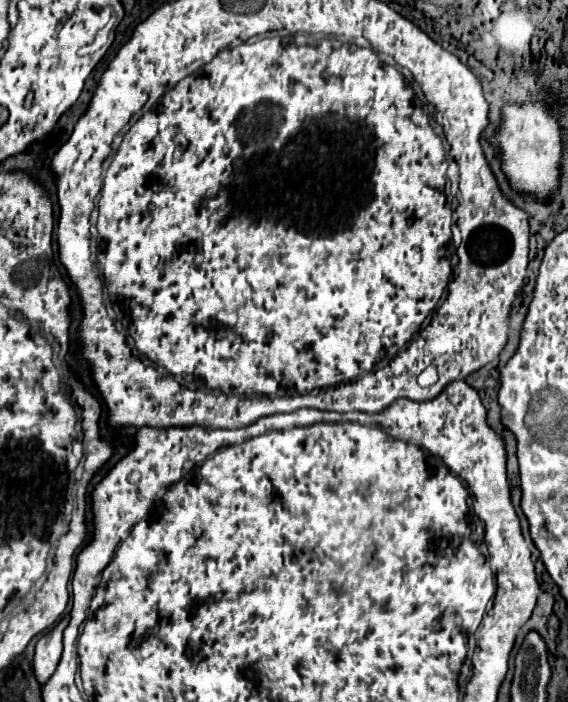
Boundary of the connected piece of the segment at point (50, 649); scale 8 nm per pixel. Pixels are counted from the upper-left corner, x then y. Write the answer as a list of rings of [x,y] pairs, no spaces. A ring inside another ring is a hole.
[[[68,616],[62,618],[44,638],[38,640],[36,644],[36,654],[34,654],[34,674],[36,680],[44,686],[48,678],[54,674],[60,656],[62,656],[62,632],[68,626]]]

